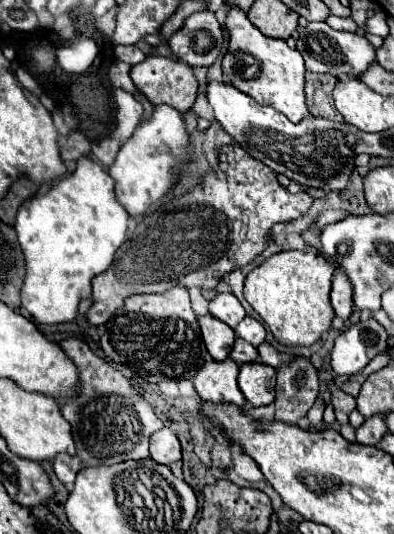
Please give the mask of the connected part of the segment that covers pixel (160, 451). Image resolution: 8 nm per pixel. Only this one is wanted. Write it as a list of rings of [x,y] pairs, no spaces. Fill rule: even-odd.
[[[163,427],[163,429],[159,429],[157,433],[151,435],[149,451],[151,451],[151,459],[157,461],[157,463],[161,463],[161,465],[171,465],[171,463],[175,463],[175,461],[181,459],[179,439],[167,427]]]

